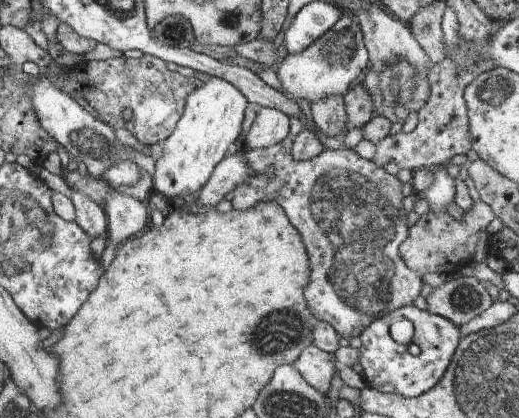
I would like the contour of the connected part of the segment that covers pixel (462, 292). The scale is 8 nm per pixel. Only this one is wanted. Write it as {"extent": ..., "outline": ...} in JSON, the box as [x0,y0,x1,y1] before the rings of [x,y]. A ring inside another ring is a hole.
{"extent":[426,276,494,326],"outline":[[[460,276],[434,288],[426,300],[430,313],[441,315],[457,326],[468,323],[494,303],[485,283],[473,276]]]}

